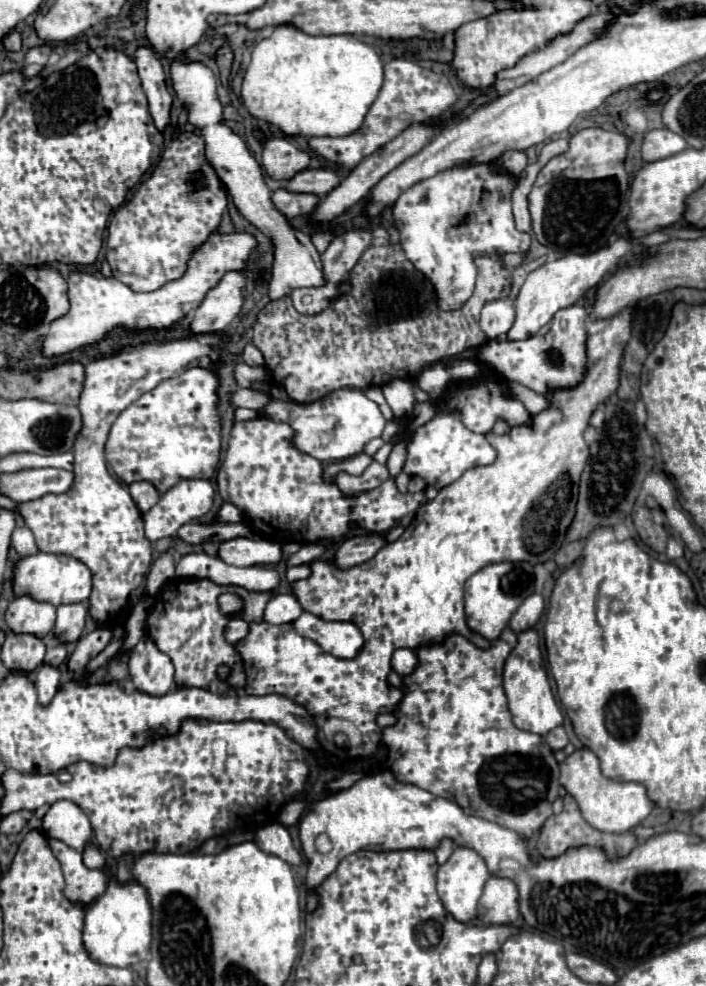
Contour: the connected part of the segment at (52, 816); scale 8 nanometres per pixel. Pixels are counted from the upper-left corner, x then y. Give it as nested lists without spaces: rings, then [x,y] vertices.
[[[57,801],[49,807],[43,817],[43,831],[77,851],[83,851],[93,835],[87,815],[71,801]]]

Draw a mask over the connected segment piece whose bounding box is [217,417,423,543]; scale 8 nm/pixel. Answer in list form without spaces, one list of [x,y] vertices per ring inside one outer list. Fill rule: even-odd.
[[[267,417],[235,423],[229,435],[229,447],[225,461],[217,471],[217,491],[223,501],[233,503],[243,513],[243,519],[253,525],[261,539],[275,543],[299,541],[309,543],[317,539],[339,541],[349,533],[349,523],[357,523],[359,529],[383,535],[393,529],[409,513],[413,513],[423,497],[401,495],[395,487],[395,479],[387,479],[383,485],[369,493],[355,497],[341,497],[335,483],[323,481],[321,461],[299,453],[291,447],[293,429],[287,423],[275,423]],[[389,493],[389,507],[383,505]]]

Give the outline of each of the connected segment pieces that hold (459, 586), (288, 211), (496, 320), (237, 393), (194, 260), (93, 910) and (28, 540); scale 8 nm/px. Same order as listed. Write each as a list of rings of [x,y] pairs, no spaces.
[[[627,307],[611,317],[603,331],[589,335],[585,379],[577,387],[569,387],[569,391],[547,395],[549,405],[541,413],[533,415],[533,423],[529,423],[529,427],[513,427],[505,435],[485,435],[497,451],[497,459],[491,465],[467,469],[461,479],[443,487],[433,501],[423,503],[405,533],[395,543],[389,543],[373,559],[351,569],[337,569],[327,561],[313,561],[311,577],[291,585],[303,611],[315,613],[325,621],[353,621],[360,628],[364,645],[355,659],[341,661],[333,655],[327,655],[317,643],[297,635],[291,623],[251,623],[249,635],[237,643],[237,651],[245,663],[246,694],[261,696],[281,693],[307,707],[317,721],[325,721],[327,717],[347,717],[349,721],[361,721],[363,743],[361,747],[351,749],[351,757],[367,757],[375,753],[381,741],[381,729],[377,727],[375,717],[379,713],[391,713],[403,697],[401,689],[387,685],[393,651],[401,647],[415,649],[425,643],[441,641],[445,635],[453,633],[453,627],[455,633],[473,639],[473,631],[467,627],[463,611],[465,581],[489,563],[545,563],[553,559],[555,551],[565,543],[567,529],[571,527],[575,515],[579,477],[589,459],[589,445],[585,443],[583,433],[589,427],[593,411],[605,403],[619,387],[619,367],[631,335],[631,323],[633,307]]]
[[[281,187],[273,193],[273,203],[287,219],[293,219],[299,215],[309,215],[317,203],[321,203],[321,199],[313,193],[291,193]]]
[[[507,299],[489,301],[481,311],[481,329],[487,333],[489,339],[497,339],[505,335],[515,321],[515,305]]]
[[[237,387],[231,393],[231,405],[233,407],[247,407],[247,409],[253,409],[253,411],[261,411],[267,401],[269,401],[269,397],[265,393],[255,391],[255,389]]]
[[[213,233],[193,253],[189,267],[181,279],[169,281],[161,289],[151,293],[133,293],[115,277],[95,277],[81,271],[71,273],[71,279],[67,279],[71,309],[65,317],[51,323],[49,333],[45,335],[45,341],[41,345],[41,355],[47,359],[61,357],[85,345],[103,341],[107,333],[117,327],[123,327],[127,331],[159,331],[173,327],[179,319],[199,307],[207,291],[215,287],[227,271],[245,271],[249,255],[257,249],[257,245],[257,239],[249,233]]]
[[[111,877],[103,897],[99,897],[85,915],[83,943],[91,957],[105,965],[131,967],[141,963],[151,947],[151,903],[147,889],[137,881],[119,883]]]
[[[19,527],[19,529],[15,529],[13,535],[11,535],[11,545],[15,547],[15,551],[17,551],[21,557],[33,555],[33,553],[39,551],[37,545],[35,545],[35,537],[33,537],[33,533],[29,531],[29,527]]]

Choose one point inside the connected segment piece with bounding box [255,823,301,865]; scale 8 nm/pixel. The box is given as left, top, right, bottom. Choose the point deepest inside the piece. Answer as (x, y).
(273, 838)

